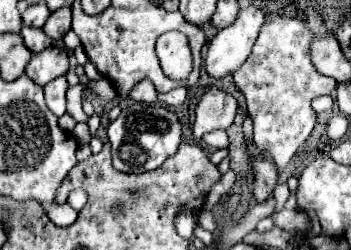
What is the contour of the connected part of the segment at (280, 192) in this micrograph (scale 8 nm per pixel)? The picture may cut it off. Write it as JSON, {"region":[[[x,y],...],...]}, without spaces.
{"region":[[[278,185],[278,187],[274,189],[274,199],[276,199],[276,209],[274,209],[274,213],[278,213],[278,211],[284,209],[284,203],[286,203],[286,199],[288,199],[288,195],[290,195],[288,185]]]}

